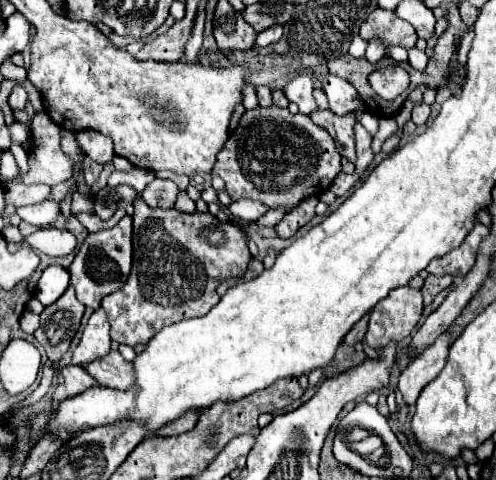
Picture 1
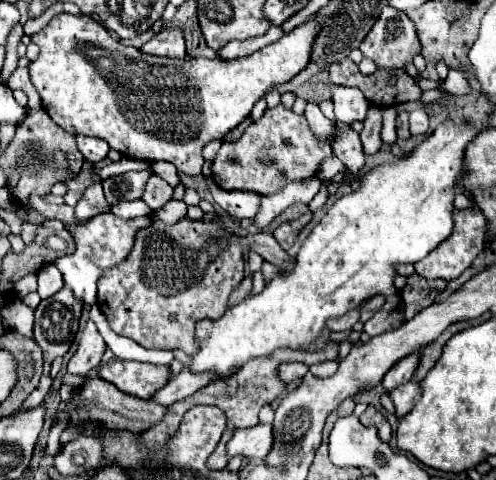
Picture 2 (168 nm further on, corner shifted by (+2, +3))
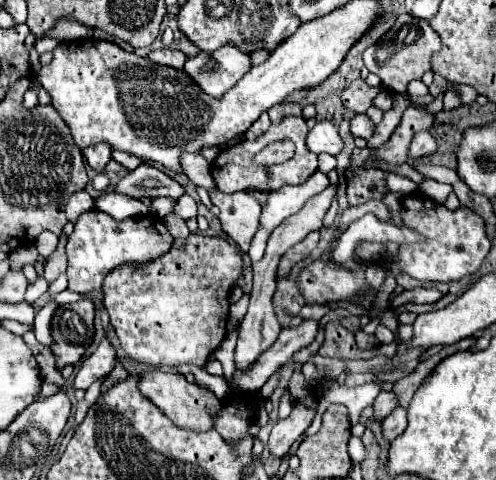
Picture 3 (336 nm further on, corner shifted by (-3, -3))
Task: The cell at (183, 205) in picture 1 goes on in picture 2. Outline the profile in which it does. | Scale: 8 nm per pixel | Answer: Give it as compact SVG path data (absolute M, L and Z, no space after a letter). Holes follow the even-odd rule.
M170 200L160 210L156 210L156 216L164 224L176 224L178 220L186 218L186 204L182 200Z

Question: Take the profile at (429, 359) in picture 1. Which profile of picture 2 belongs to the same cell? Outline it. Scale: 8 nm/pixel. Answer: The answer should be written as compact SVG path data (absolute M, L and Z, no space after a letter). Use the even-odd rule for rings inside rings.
M410 380L410 382L402 384L400 388L392 390L392 392L390 392L390 398L392 398L392 402L394 402L396 416L398 416L398 418L406 416L406 414L408 414L408 412L414 408L414 404L418 402L420 394L422 394L420 384L416 384L414 380Z

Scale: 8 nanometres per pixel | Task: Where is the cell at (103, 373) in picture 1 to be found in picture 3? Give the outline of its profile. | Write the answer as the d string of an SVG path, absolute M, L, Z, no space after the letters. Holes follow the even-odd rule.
M149 370L141 372L137 386L143 396L147 396L159 410L167 414L179 428L189 428L189 430L209 430L211 428L211 414L207 414L207 406L215 406L219 402L215 394L203 394L203 388L197 386L195 382L187 382L183 374L171 374L171 372L161 372L161 370Z

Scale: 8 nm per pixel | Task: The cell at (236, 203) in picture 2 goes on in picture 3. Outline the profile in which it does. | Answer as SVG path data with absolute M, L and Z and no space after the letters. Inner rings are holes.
M183 154L183 170L191 178L193 184L197 184L205 190L215 188L215 180L209 174L211 172L209 164L201 154Z

